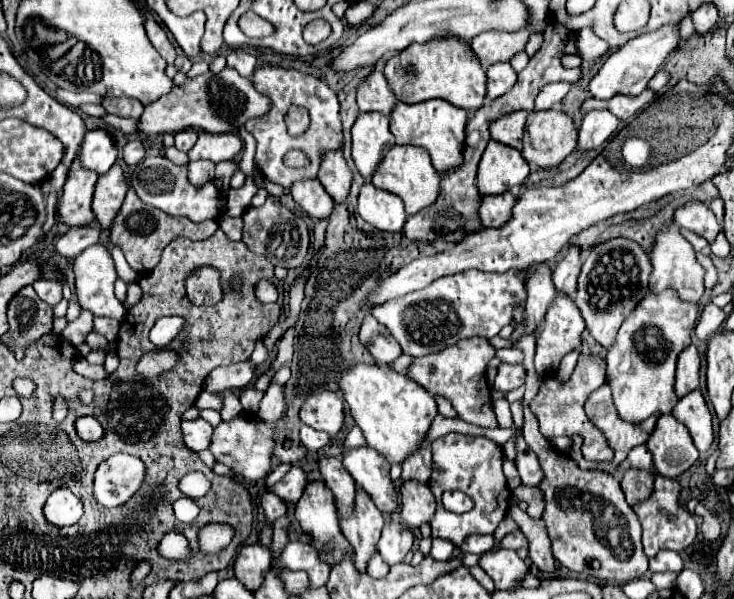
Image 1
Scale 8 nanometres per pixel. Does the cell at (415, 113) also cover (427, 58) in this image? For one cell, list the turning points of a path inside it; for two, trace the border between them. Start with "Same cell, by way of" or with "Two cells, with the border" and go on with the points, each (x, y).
Two cells, with the border (400, 103), (418, 104), (432, 99), (441, 99), (447, 101), (448, 103), (451, 103), (452, 107), (460, 108), (462, 111), (468, 111)

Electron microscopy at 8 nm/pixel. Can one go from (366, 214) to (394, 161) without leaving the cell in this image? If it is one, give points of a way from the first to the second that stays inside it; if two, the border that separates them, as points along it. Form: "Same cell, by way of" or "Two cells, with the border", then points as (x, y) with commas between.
Two cells, with the border (371, 181), (375, 185), (375, 188), (380, 188), (381, 190), (391, 192), (392, 195), (399, 196), (399, 198), (403, 200), (404, 209), (408, 216)

